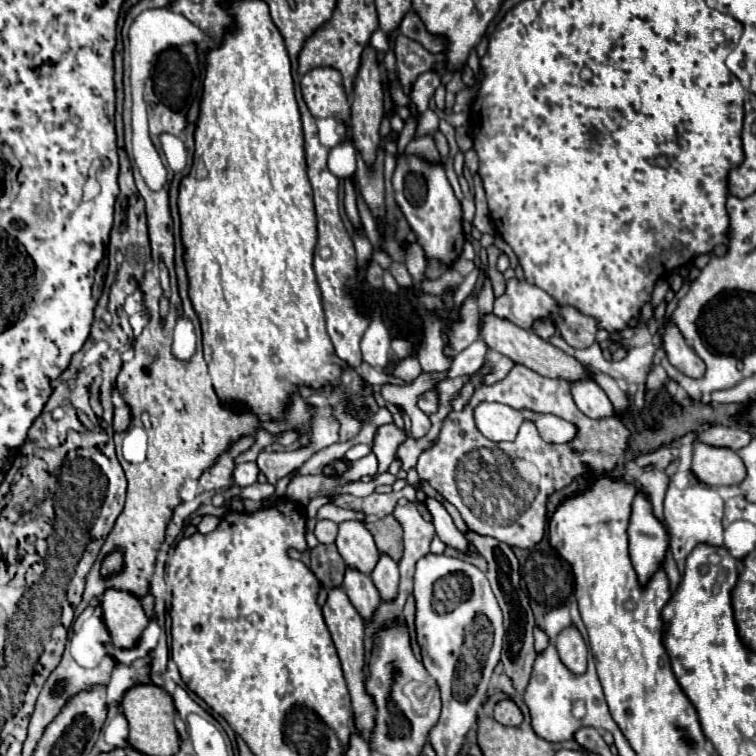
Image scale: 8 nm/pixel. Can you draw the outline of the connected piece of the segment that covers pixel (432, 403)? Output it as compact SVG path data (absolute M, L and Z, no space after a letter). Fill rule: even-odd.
M429 389L425 393L421 393L417 397L417 407L423 411L423 413L435 413L437 411L437 391L435 389Z

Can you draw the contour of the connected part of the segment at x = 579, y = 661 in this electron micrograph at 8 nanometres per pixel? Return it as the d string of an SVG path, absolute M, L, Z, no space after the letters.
M569 625L565 631L559 633L557 637L557 653L561 663L571 671L571 673L585 673L587 669L587 645L581 637L581 633Z

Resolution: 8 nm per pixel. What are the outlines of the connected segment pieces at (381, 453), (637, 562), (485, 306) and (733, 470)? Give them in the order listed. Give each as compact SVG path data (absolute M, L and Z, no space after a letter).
M395 423L377 427L373 443L371 443L371 449L377 455L379 469L383 469L383 473L389 469L391 461L395 459L397 445L401 445L401 441L405 441L405 437L407 437L407 431L401 429L401 427L397 427Z
M637 495L629 523L629 555L641 583L663 565L667 545L669 535L665 525L655 519L651 503L643 495Z
M483 277L483 287L479 291L479 297L477 297L477 305L479 305L479 315L485 317L485 313L491 313L493 311L493 291L491 291L491 281L489 277Z
M695 443L693 473L699 481L711 487L739 485L745 479L745 465L733 449Z

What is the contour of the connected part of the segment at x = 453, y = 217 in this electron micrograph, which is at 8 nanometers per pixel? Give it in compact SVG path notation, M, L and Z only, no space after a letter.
M401 155L393 173L393 193L399 211L403 213L415 235L415 241L423 247L425 259L435 259L441 265L451 267L463 251L465 234L462 227L461 203L457 201L445 177L443 165L425 163L415 155Z

